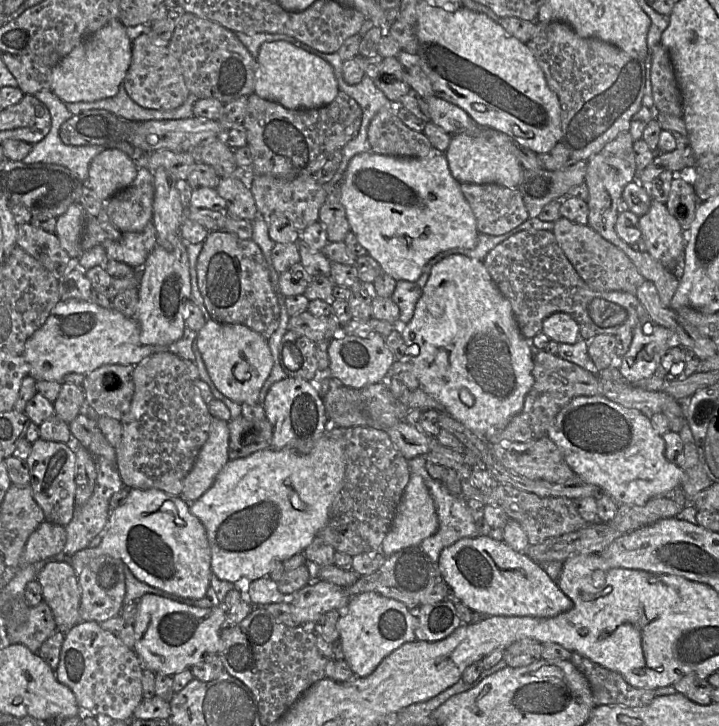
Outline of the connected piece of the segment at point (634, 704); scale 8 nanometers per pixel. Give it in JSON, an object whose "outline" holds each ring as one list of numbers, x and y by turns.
{"outline":[[572,652,570,661,587,679,595,706,638,708,649,705,657,697,655,689,635,688,621,674,608,670,577,652]]}

